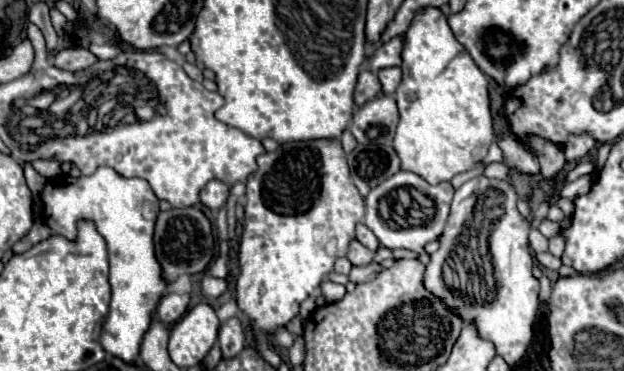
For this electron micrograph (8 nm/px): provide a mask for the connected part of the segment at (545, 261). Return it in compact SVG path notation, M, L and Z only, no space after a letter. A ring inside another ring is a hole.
M550 252L536 254L539 263L551 270L558 270L562 266L560 258L555 258Z

